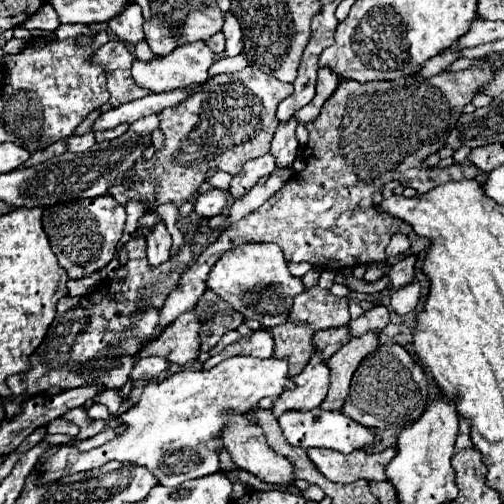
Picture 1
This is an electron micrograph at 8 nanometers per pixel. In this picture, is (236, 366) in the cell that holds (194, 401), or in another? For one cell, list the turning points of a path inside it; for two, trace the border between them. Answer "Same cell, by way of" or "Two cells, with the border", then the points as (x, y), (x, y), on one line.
Same cell, by way of (198, 399)

